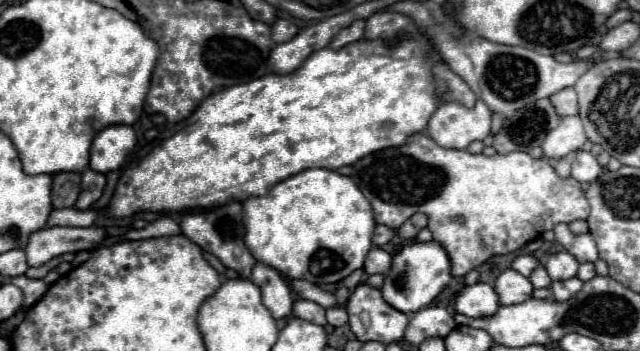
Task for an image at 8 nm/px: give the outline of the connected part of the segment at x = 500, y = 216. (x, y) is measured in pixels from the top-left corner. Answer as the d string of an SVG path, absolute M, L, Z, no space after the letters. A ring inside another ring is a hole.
M414 134L404 146L388 148L370 154L354 164L352 180L374 208L378 224L388 228L400 228L412 214L424 212L434 240L440 242L452 260L452 274L464 276L470 270L484 264L490 256L516 252L524 244L536 240L542 232L552 230L560 222L574 222L588 218L588 202L584 190L574 178L558 178L546 158L532 158L526 152L510 154L470 154L468 150L446 150L430 140L426 134Z

